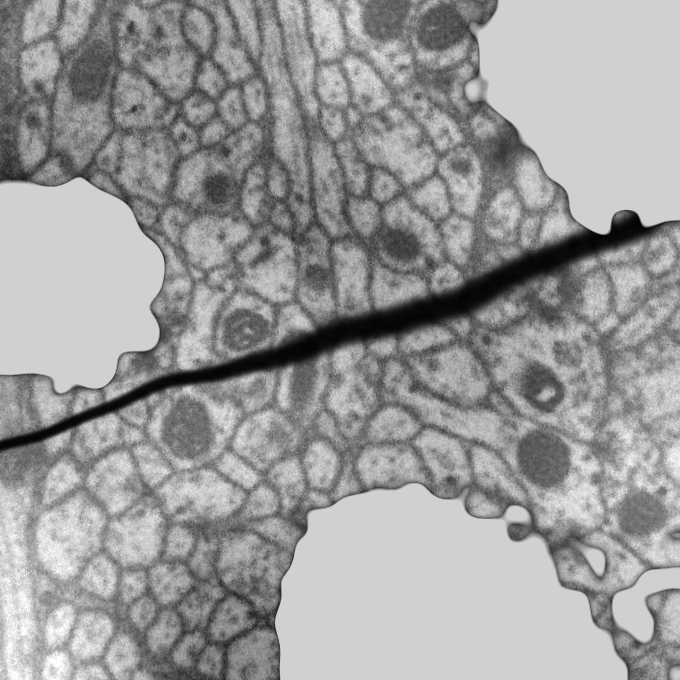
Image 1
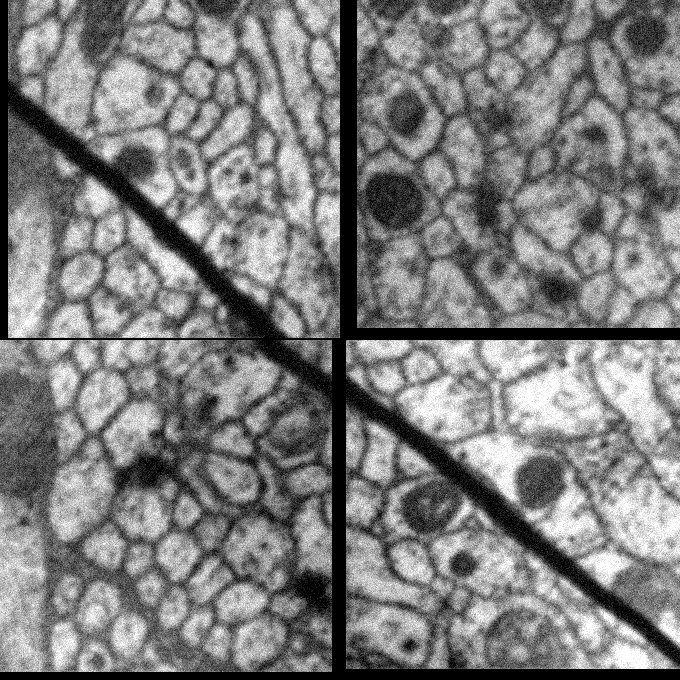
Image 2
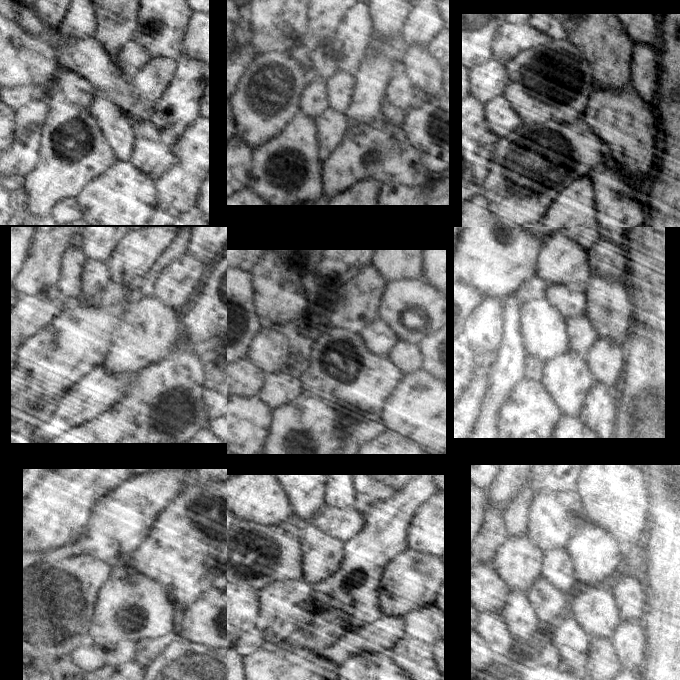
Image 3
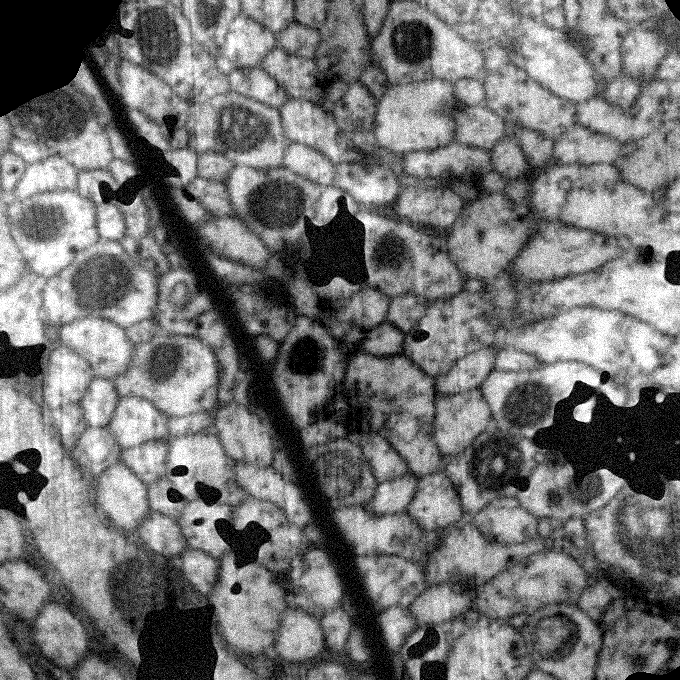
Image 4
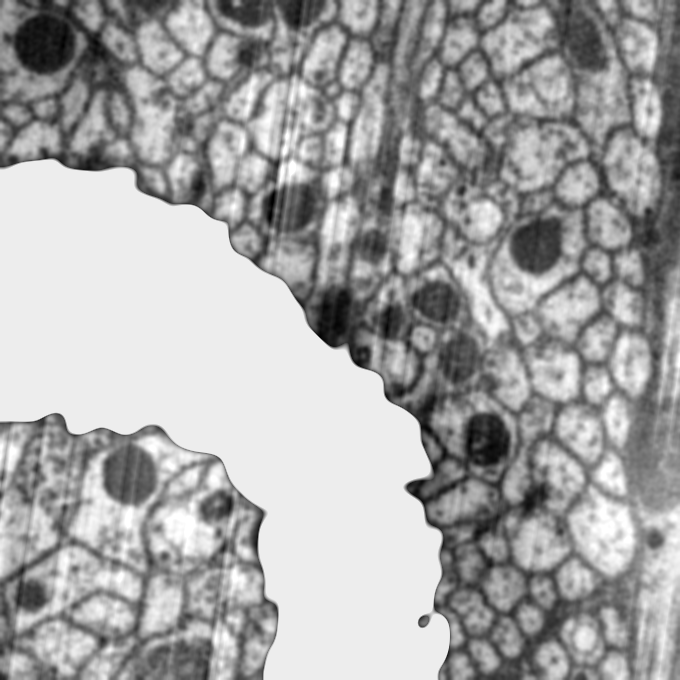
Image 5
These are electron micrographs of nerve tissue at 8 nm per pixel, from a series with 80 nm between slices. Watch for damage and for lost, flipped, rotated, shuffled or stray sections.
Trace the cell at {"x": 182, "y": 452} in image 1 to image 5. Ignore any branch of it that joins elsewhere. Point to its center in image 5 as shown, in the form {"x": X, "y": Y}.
{"x": 476, "y": 429}

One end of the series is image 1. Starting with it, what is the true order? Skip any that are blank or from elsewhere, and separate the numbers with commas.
1, 5, 2, 4, 3

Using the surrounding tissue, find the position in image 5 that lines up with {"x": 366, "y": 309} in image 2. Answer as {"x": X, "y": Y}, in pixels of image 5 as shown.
{"x": 315, "y": 305}

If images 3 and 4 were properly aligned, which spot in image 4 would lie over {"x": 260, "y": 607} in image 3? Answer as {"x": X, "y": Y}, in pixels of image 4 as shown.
{"x": 523, "y": 508}

